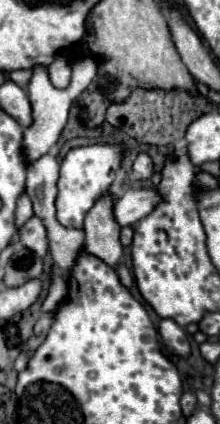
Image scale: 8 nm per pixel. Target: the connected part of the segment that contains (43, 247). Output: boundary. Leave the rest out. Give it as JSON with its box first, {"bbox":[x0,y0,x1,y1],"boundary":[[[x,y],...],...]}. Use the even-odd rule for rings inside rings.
{"bbox":[20,216,48,256],"boundary":[[[32,216],[24,228],[20,228],[20,244],[32,250],[38,256],[46,256],[48,252],[48,238],[44,232],[44,224],[40,224],[40,218]]]}

